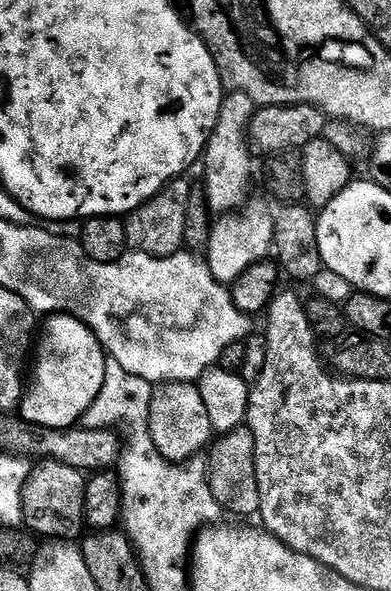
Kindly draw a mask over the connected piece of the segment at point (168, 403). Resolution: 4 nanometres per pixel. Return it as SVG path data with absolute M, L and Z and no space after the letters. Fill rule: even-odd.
M162 382L154 389L150 408L149 435L157 451L167 461L178 464L188 463L198 457L214 441L215 433L211 426L211 419L207 416L207 407L197 384Z

